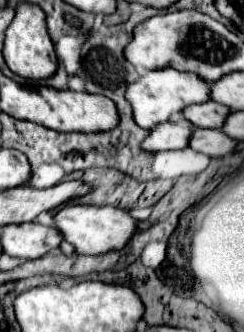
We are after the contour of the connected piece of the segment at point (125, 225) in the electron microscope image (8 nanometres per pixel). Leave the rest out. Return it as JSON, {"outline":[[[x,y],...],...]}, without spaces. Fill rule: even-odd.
{"outline":[[[68,204],[64,206],[56,216],[56,226],[64,234],[64,238],[76,246],[78,254],[106,254],[110,250],[122,250],[126,242],[134,236],[134,230],[138,222],[122,208],[114,206],[80,206],[80,204]]]}

